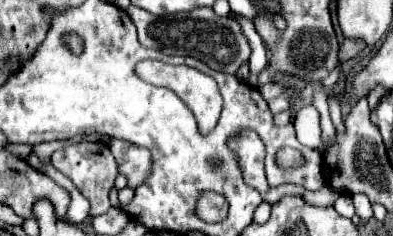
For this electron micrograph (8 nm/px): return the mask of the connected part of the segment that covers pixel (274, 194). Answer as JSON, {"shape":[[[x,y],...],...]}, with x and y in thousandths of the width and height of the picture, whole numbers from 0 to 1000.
{"shape":[[[723,780],[723,788],[702,788],[702,797],[682,797],[672,822],[667,822],[667,847],[682,856],[682,864],[697,864],[707,856],[718,831],[728,822],[774,822],[779,805],[768,788],[743,788],[743,780]]]}

